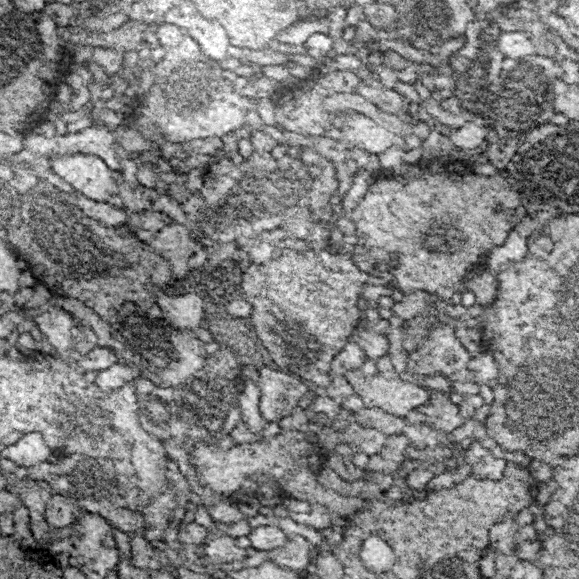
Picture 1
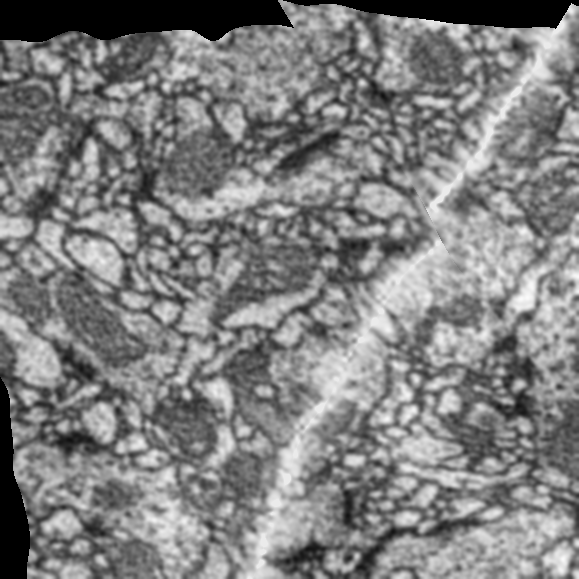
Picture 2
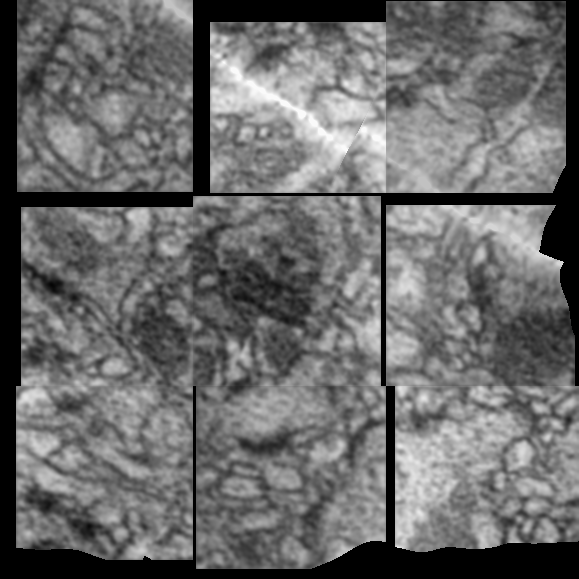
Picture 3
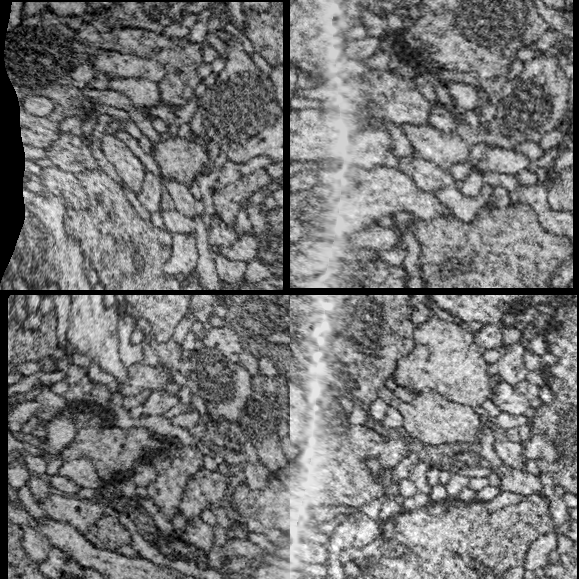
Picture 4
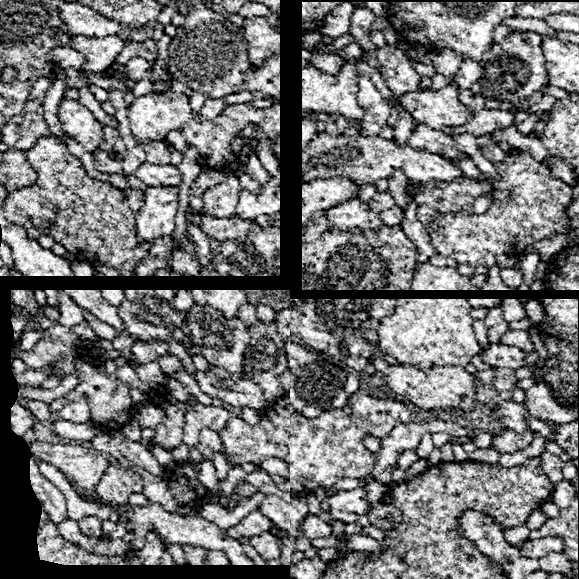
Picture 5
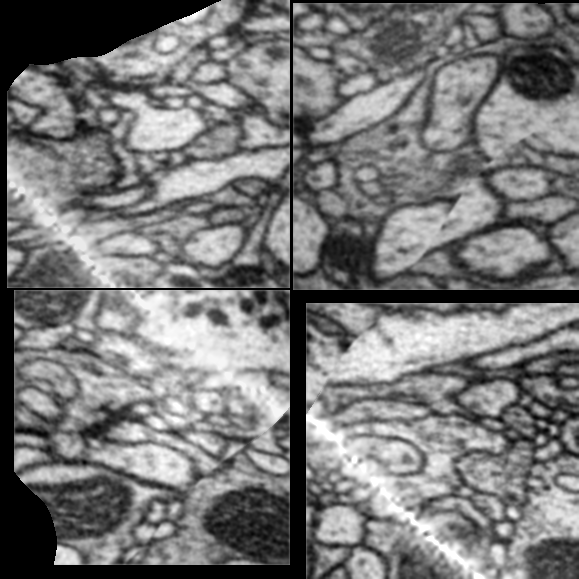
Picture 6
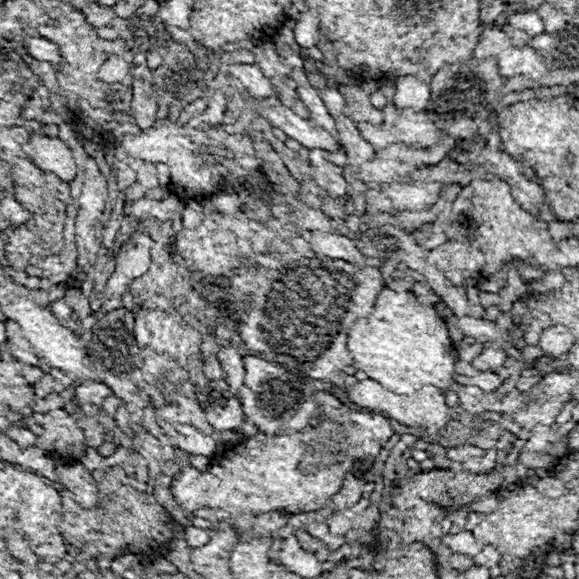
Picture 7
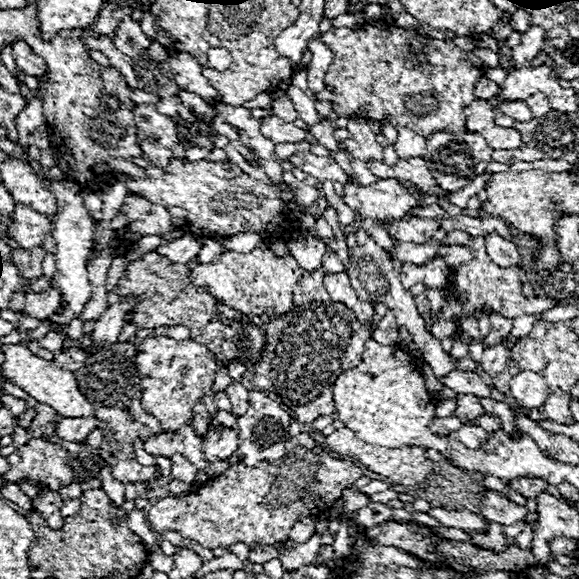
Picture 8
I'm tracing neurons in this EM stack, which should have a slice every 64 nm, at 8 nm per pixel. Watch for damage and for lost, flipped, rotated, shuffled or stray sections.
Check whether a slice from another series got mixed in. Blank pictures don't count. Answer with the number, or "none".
6

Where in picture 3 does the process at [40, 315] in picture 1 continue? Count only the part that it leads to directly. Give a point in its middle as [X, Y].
[73, 344]

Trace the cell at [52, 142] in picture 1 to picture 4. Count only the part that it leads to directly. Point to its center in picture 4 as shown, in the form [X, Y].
[179, 161]

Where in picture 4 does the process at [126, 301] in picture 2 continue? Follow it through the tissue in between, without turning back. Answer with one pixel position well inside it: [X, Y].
[174, 221]

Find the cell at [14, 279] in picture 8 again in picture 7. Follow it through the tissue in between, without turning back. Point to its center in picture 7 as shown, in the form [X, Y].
[17, 252]

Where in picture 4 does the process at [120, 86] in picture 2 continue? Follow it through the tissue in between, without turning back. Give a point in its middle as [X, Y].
[180, 30]

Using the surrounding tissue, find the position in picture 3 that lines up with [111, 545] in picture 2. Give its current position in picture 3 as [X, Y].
[77, 417]

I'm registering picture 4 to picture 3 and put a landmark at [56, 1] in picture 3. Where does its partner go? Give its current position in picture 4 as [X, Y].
[107, 52]

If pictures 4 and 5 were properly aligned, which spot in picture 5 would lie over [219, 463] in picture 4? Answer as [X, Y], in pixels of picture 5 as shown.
[217, 404]

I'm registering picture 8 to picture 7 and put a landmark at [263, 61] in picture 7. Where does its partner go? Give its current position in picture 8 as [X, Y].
[281, 112]

